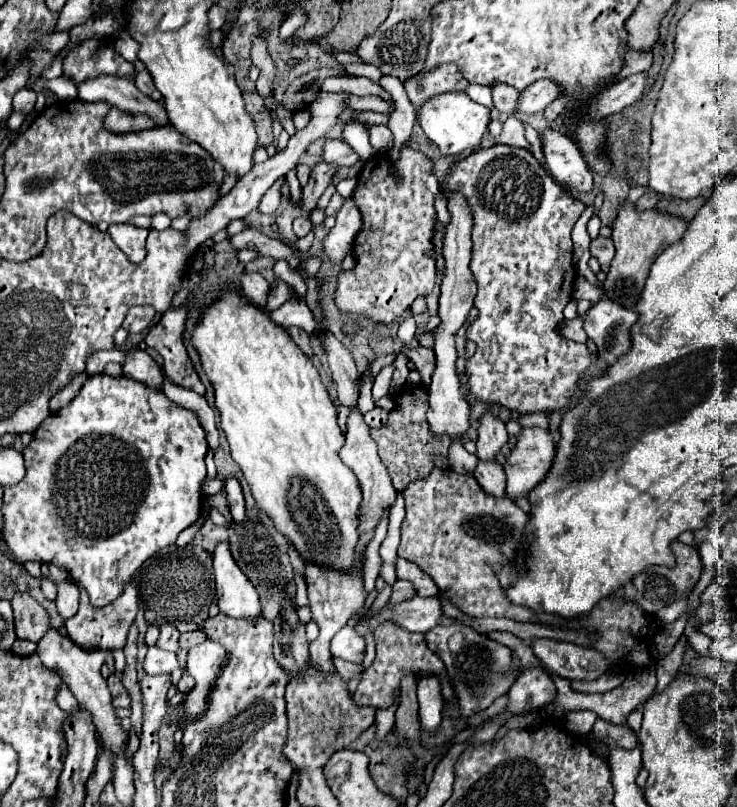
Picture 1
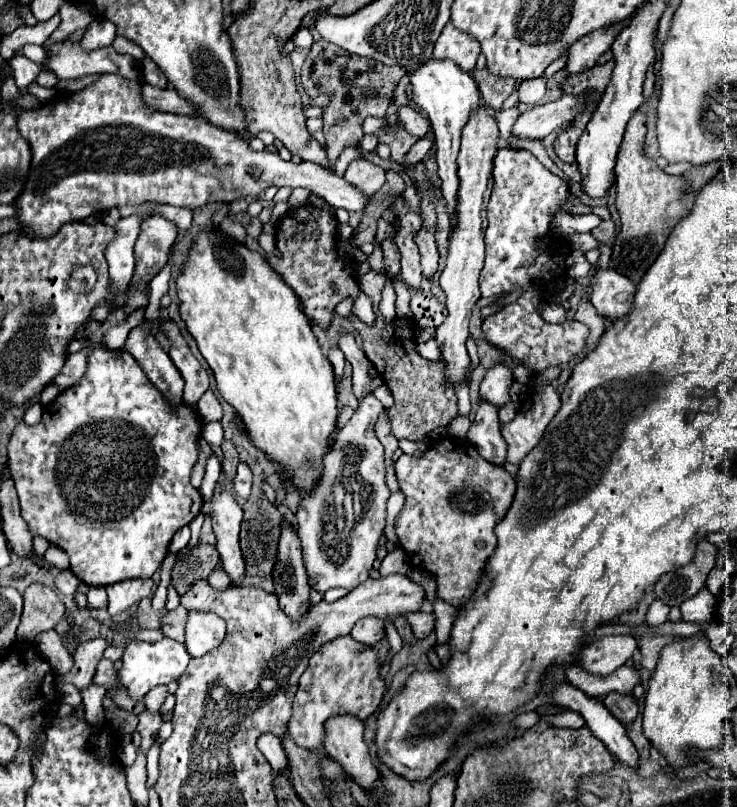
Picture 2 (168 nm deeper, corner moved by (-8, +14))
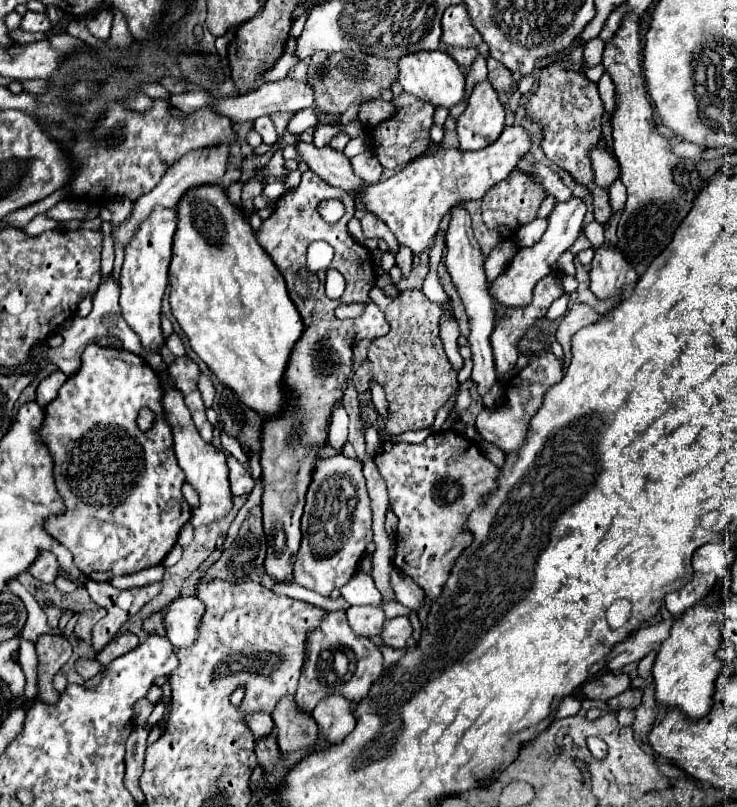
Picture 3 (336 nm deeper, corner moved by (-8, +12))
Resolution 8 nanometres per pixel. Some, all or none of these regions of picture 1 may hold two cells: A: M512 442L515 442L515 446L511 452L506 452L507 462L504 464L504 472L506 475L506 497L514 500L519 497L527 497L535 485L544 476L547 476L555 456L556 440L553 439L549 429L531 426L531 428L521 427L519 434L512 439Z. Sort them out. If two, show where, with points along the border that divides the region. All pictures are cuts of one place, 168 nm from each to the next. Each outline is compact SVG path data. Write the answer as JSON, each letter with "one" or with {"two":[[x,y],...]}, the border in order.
{"A":"one"}

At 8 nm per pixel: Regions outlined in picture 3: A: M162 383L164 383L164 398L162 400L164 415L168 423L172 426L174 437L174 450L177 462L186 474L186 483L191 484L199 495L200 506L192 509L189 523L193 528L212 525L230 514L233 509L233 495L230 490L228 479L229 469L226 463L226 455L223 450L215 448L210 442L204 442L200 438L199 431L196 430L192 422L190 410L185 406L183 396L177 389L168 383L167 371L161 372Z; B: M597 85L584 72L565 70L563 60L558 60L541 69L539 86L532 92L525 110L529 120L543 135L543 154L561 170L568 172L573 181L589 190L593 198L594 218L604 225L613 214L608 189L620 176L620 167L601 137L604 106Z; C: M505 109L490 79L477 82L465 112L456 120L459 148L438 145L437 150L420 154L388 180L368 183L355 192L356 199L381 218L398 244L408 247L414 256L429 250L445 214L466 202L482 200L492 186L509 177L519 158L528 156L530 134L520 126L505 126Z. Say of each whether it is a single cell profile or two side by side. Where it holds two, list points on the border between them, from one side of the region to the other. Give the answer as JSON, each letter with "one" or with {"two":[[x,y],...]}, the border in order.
{"A":"one","B":{"two":[[600,136],[599,141],[588,152],[588,156],[594,182],[607,189]]},"C":{"two":[[506,126],[493,141],[481,149],[465,150],[459,148]]}}

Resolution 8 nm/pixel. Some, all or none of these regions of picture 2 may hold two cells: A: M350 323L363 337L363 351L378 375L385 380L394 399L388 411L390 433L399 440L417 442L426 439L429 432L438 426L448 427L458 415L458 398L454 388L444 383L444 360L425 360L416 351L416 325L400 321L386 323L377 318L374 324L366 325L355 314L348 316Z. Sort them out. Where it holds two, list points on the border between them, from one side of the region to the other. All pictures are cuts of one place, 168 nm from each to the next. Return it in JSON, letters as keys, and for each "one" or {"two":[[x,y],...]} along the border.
{"A":"one"}

